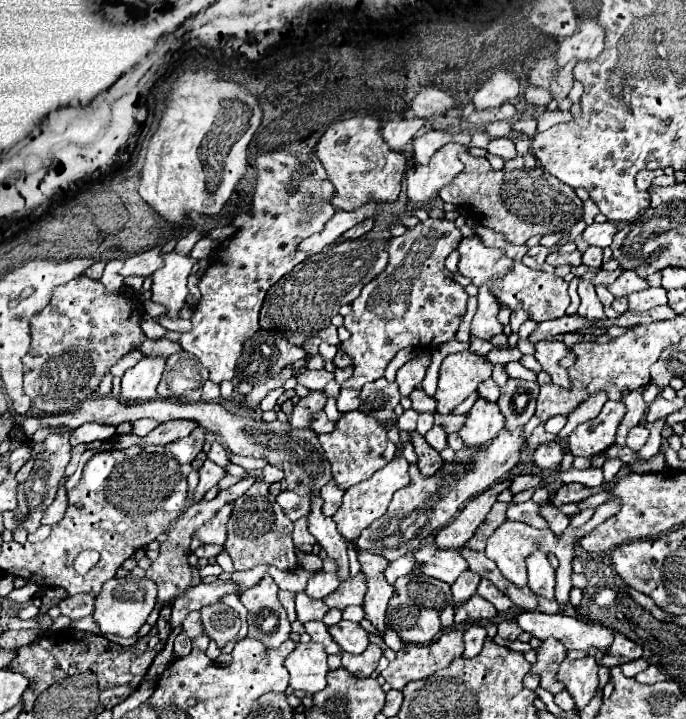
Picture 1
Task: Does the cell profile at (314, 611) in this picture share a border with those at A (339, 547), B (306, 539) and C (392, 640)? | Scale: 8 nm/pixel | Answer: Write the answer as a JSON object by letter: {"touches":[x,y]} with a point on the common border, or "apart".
{"A":"apart","B":"apart","C":"apart"}

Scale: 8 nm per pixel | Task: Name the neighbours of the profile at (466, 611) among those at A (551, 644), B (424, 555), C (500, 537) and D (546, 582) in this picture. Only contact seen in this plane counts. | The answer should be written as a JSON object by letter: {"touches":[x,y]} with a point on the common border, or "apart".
{"A":"apart","B":"apart","C":"apart","D":"apart"}

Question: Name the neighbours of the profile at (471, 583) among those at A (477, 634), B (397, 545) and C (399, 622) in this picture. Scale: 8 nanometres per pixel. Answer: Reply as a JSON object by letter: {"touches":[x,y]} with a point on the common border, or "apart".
{"A":"apart","B":"apart","C":{"touches":[451,593]}}

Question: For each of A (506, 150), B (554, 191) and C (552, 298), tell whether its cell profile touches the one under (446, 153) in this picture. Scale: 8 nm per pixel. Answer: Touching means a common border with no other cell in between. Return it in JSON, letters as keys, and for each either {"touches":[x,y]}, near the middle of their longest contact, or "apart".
{"A":"apart","B":{"touches":[455,175]},"C":"apart"}

